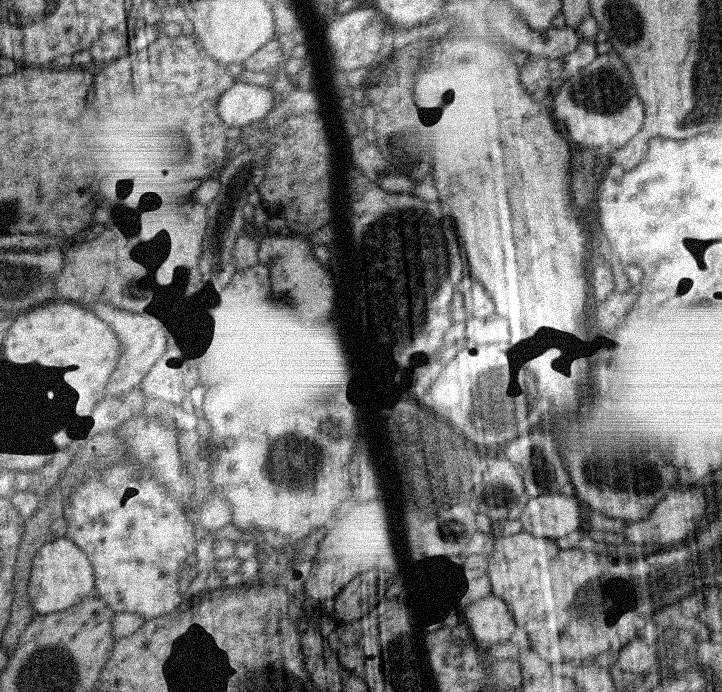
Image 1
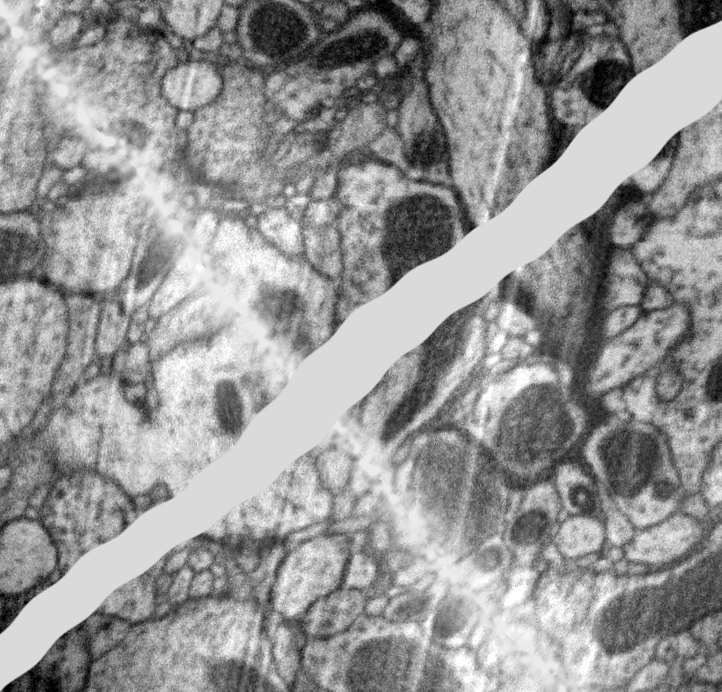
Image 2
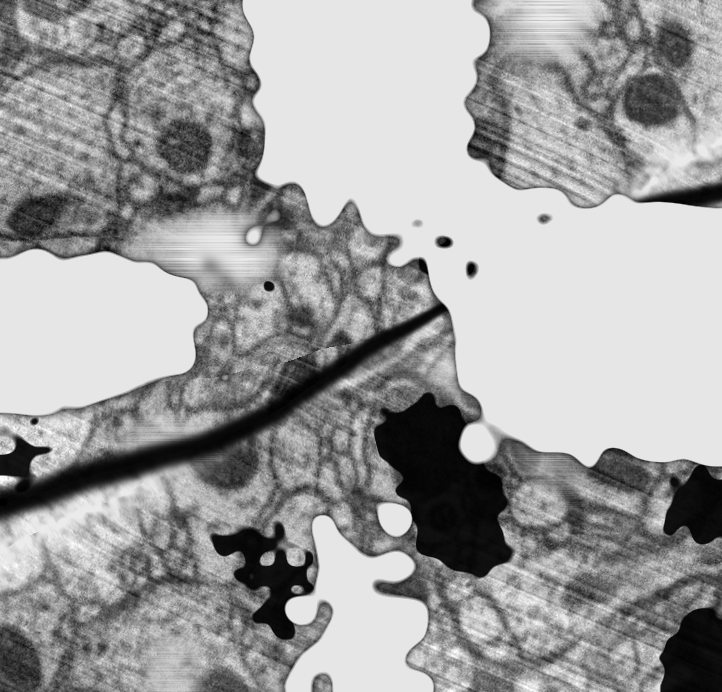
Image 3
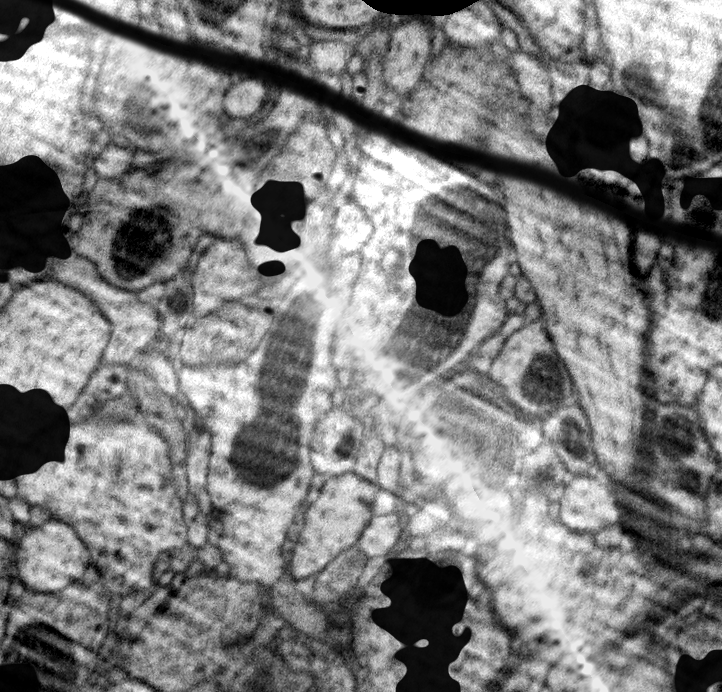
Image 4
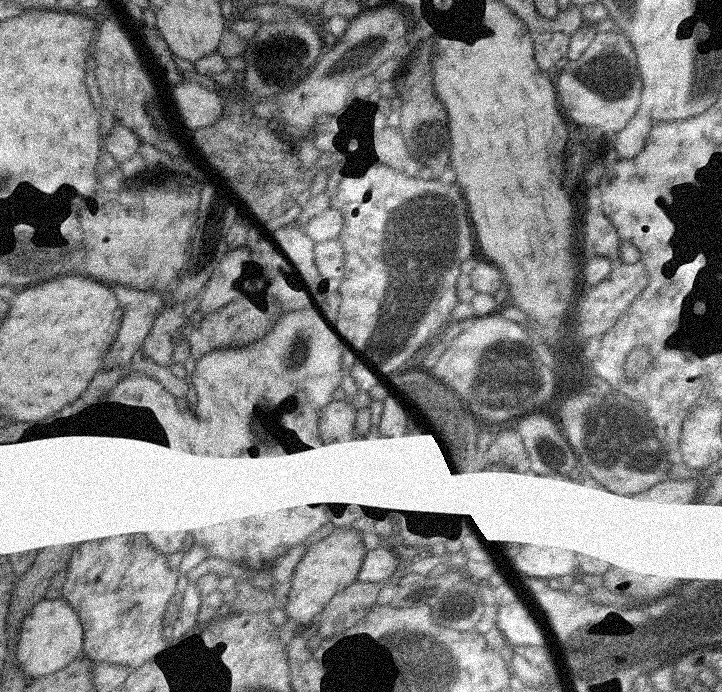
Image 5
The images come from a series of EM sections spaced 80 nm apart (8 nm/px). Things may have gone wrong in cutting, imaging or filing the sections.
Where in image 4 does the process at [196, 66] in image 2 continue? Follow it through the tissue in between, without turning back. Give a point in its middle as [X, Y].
[245, 100]

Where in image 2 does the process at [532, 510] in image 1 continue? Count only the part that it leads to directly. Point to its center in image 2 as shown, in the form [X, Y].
[579, 536]

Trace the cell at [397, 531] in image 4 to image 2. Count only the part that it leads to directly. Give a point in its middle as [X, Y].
[361, 571]

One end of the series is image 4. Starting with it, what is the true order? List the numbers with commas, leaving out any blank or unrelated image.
4, 3, 1, 5, 2

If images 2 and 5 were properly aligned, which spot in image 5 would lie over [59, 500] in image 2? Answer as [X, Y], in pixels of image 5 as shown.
[84, 578]

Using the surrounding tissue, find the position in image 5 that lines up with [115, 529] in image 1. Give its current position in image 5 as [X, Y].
[109, 579]

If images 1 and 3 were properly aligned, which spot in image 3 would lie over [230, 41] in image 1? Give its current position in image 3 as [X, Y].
[240, 42]

